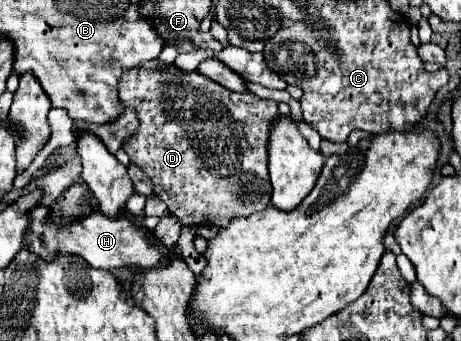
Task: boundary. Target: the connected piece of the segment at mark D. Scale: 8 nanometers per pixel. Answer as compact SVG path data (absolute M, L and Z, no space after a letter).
M152 60L140 68L132 68L128 72L124 72L124 78L120 82L120 102L124 106L132 106L138 112L138 120L140 120L140 128L138 132L124 142L124 152L130 156L130 162L136 164L138 168L144 170L144 174L152 180L152 188L154 194L166 202L168 210L172 216L176 216L180 220L182 226L200 226L202 222L206 224L214 224L216 228L226 228L228 222L236 216L250 216L254 212L264 210L270 204L270 194L272 194L272 186L270 186L270 178L268 178L268 132L270 132L270 124L276 122L278 118L282 118L282 114L278 112L278 102L276 100L264 100L258 98L252 92L230 92L226 88L222 88L220 84L208 80L206 76L198 74L198 72L182 72L178 70L174 64L172 66L164 66L158 60Z

